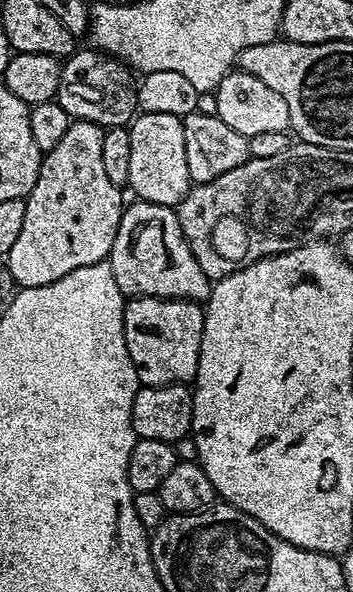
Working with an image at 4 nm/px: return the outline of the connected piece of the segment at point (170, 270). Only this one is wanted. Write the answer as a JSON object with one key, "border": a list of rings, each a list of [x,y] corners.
{"border":[[[133,200],[120,217],[110,260],[118,287],[132,297],[170,297],[204,303],[210,292],[210,279],[198,267],[182,235],[176,209]]]}

